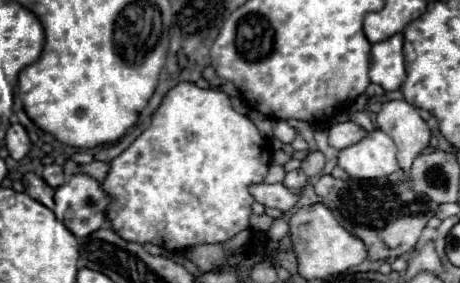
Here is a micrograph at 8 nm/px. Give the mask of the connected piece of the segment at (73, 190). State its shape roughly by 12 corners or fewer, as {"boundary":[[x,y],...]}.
{"boundary":[[75,174],[55,190],[55,216],[77,238],[105,224],[109,196]]}

